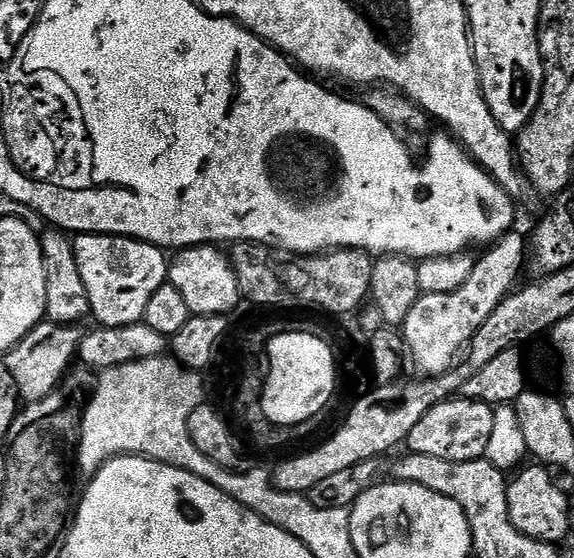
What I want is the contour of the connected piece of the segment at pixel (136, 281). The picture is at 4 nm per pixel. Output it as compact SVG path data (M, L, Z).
M75 234L73 241L77 269L81 272L81 280L89 296L90 317L96 318L99 326L109 328L121 328L142 322L149 308L149 300L153 300L157 288L161 288L167 282L168 255L163 255L166 253L160 247L152 246L149 242L141 242L137 238L125 238L117 234Z

